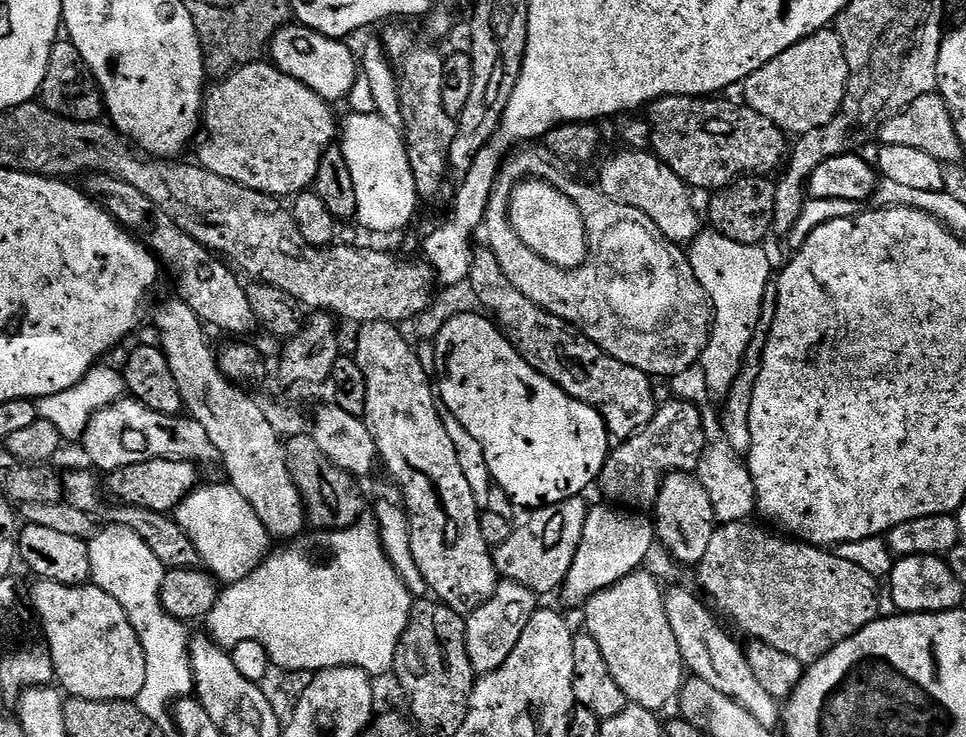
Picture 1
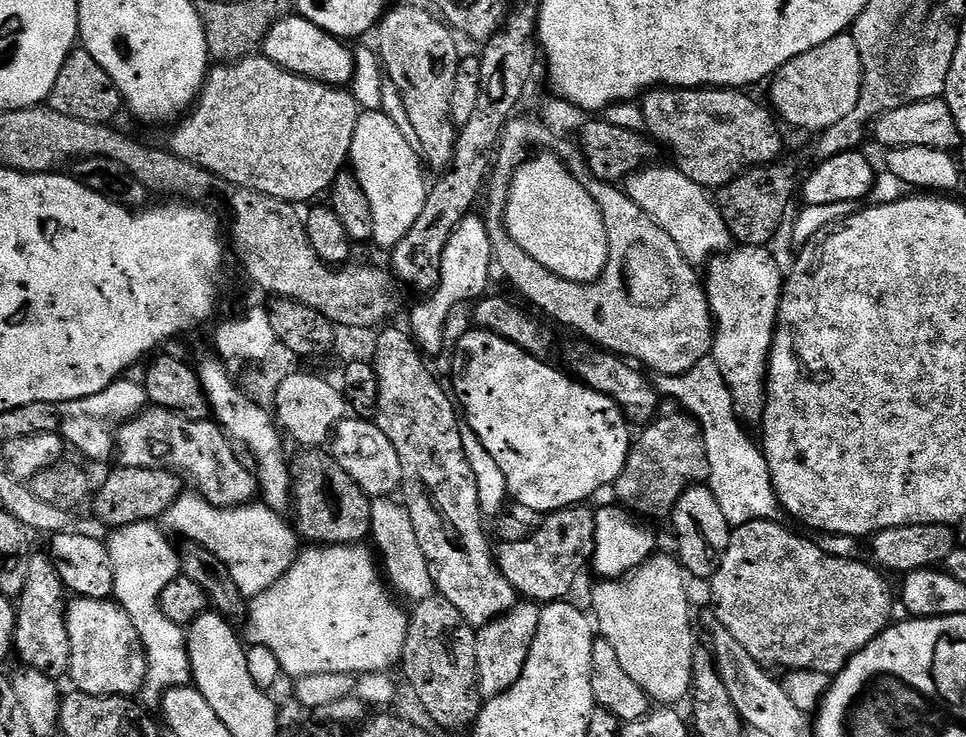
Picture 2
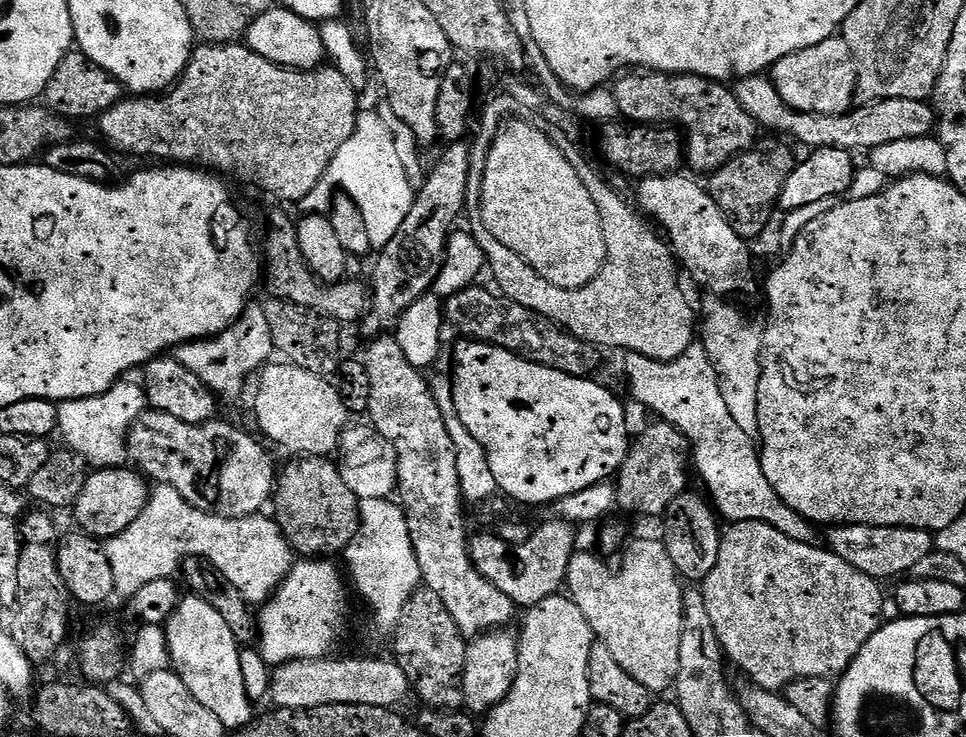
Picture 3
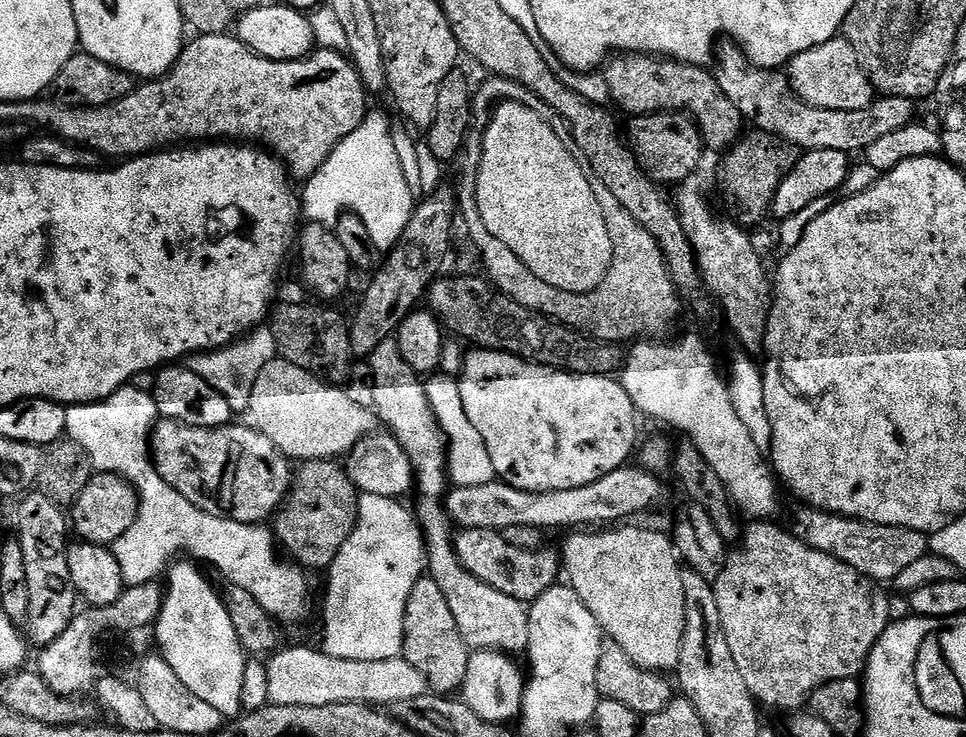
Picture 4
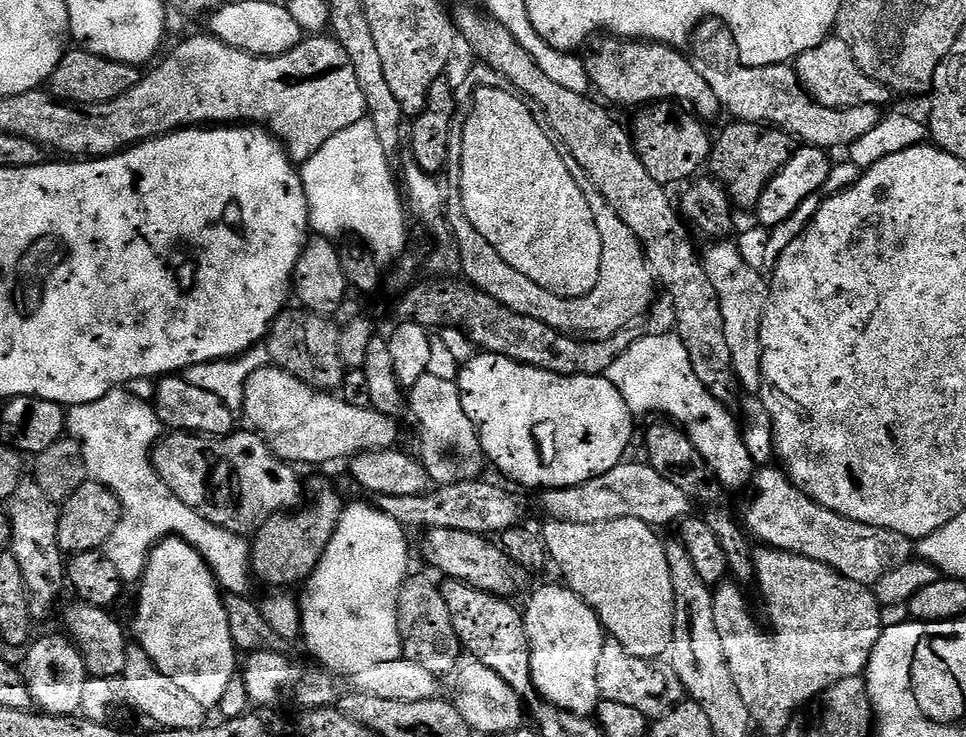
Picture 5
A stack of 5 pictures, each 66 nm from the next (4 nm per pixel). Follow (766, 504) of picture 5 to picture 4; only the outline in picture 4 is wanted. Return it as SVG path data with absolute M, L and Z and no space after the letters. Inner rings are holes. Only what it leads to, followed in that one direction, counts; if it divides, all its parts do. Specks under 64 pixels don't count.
M811 506L803 510L805 512L796 516L794 535L814 550L838 558L873 582L895 581L896 576L906 570L906 566L910 566L910 562L918 562L918 558L929 555L929 537L925 533L915 532L913 528L902 528L896 524L865 524Z

